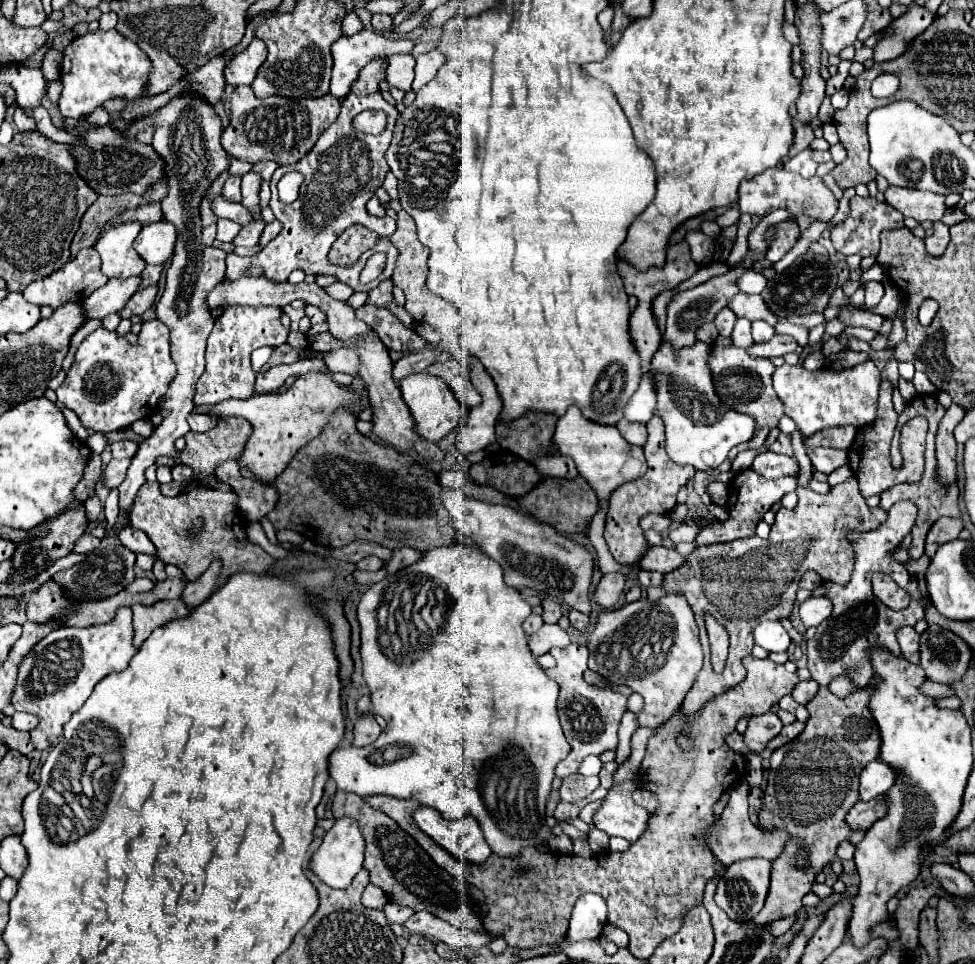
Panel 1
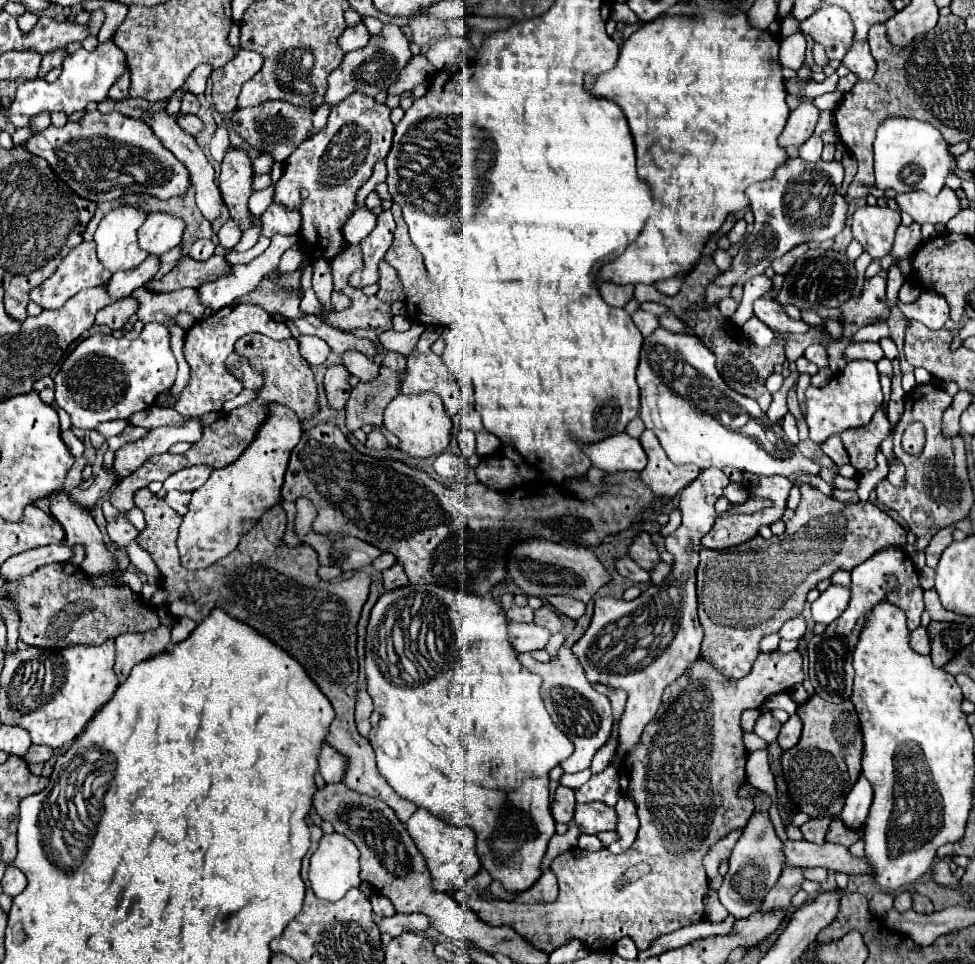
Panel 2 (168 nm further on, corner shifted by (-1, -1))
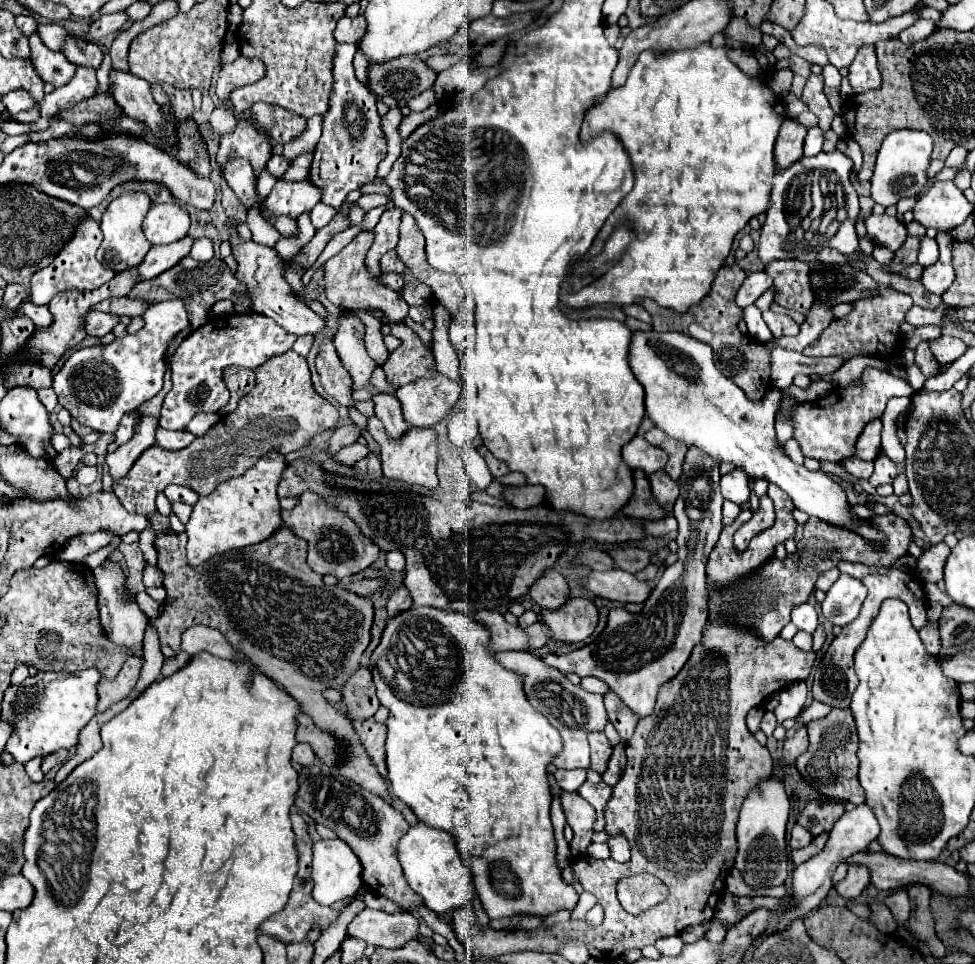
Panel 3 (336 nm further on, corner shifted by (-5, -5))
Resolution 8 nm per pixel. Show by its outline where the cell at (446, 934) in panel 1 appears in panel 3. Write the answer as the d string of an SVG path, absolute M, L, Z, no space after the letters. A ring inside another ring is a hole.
M365 908L347 926L347 936L365 940L367 944L375 944L375 946L399 948L405 942L417 938L417 930L419 930L419 922L409 912L387 914Z

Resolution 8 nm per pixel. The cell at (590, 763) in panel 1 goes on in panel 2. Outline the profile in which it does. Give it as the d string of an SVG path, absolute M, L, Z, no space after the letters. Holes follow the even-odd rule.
M587 768L587 770L575 772L575 774L563 774L559 782L561 782L563 786L567 786L567 788L581 788L585 782L589 782L591 776L593 776L593 774L591 774L591 770Z

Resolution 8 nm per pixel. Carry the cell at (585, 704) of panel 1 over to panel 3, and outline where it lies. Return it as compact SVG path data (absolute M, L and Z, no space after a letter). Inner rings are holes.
M527 650L521 652L497 652L495 660L503 664L505 668L517 672L523 678L523 690L531 706L541 712L551 726L555 726L563 738L563 750L553 758L553 764L557 768L589 768L589 744L587 734L589 732L603 732L603 726L607 724L607 712L603 706L601 694L591 694L583 690L581 686L575 686L567 680L565 674L561 674L557 668L547 666L541 658L533 656Z

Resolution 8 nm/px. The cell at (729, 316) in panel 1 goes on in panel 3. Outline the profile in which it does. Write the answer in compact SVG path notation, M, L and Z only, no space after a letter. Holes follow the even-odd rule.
M751 272L751 274L747 274L747 278L743 280L741 288L737 290L737 298L735 298L737 306L745 308L745 306L753 304L771 286L773 286L773 280L765 272Z

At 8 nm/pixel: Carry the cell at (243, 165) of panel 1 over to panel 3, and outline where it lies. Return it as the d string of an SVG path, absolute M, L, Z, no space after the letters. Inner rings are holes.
M219 104L219 106L211 112L209 124L211 124L213 132L217 132L219 136L223 136L225 132L233 132L233 128L235 128L235 124L237 124L237 118L235 118L233 110L231 110L227 104Z

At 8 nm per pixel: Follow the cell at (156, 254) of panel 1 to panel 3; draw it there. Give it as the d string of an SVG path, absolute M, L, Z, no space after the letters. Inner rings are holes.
M177 202L153 204L143 220L143 234L151 244L171 244L187 236L189 214Z

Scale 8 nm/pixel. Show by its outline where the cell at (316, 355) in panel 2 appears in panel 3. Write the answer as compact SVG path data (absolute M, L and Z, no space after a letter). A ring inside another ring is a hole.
M303 334L303 336L297 336L297 340L293 344L293 350L297 350L301 356L305 356L311 350L311 344L313 344L313 336L311 334Z

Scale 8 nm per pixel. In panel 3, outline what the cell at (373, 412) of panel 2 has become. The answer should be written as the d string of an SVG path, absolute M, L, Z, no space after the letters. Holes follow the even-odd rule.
M343 424L343 426L337 426L337 430L331 434L329 438L329 444L327 444L327 454L335 454L337 450L357 442L359 438L359 430L357 426L353 424Z

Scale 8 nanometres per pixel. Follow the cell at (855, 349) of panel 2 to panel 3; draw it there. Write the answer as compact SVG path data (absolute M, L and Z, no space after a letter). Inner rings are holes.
M775 338L769 340L771 348L771 382L777 388L787 388L793 382L793 376L807 374L807 376L825 376L839 370L843 364L837 358L807 358L801 352L785 350L775 344Z

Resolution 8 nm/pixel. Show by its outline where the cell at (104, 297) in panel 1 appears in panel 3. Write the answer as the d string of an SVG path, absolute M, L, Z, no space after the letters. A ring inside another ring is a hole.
M185 236L183 240L177 240L173 244L161 244L161 246L151 246L149 254L145 256L145 260L139 266L139 274L141 280L149 280L159 276L161 272L173 268L181 258L185 258L189 254L193 246L193 238Z

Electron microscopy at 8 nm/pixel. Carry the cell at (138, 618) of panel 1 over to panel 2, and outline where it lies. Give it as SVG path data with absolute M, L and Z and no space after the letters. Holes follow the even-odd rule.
M161 624L159 628L153 628L153 632L123 632L123 636L117 636L115 672L119 682L129 676L135 664L147 660L151 654L165 650L171 642L171 630L173 626Z

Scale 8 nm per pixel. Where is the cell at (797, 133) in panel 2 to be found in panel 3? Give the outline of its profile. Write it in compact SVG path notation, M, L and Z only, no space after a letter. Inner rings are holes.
M785 120L781 126L781 132L775 142L775 164L777 170L789 168L793 162L797 162L803 152L803 140L805 140L807 128L801 124L795 124L793 120Z

